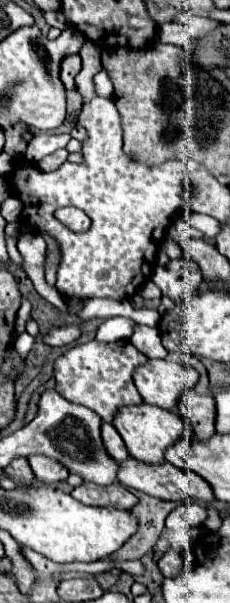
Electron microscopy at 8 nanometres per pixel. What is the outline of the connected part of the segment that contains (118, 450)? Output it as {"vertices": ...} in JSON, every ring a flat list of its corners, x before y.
{"vertices":[[104,422,104,424,102,424,102,438,104,438,106,450,110,452,110,456,114,456,114,460,122,462,122,460,128,458,126,444,124,444,122,436,118,434,118,430,116,430,110,422]]}

